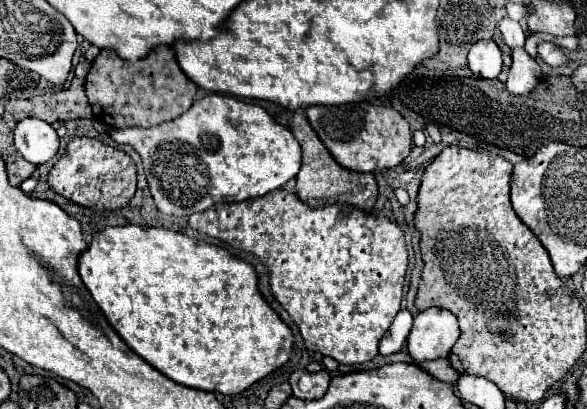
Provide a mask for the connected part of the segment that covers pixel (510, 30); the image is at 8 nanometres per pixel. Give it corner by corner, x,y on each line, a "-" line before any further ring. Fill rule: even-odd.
503,19
503,21
499,23
499,31
501,31
503,43
505,43
507,47
523,47
523,45
525,45
527,35
525,35
521,23
511,21
511,19

